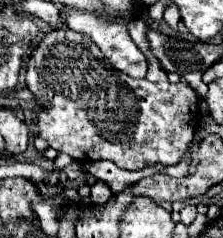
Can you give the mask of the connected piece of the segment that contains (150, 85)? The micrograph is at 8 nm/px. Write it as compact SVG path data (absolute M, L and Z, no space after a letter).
M132 19L130 37L148 59L148 75L144 79L132 79L116 71L104 59L100 49L92 43L92 39L76 31L54 29L40 41L40 45L36 47L36 51L28 61L26 85L42 101L42 113L38 115L38 135L46 139L50 147L82 163L108 159L120 169L128 169L128 171L138 171L154 163L176 165L182 159L182 153L192 141L200 117L198 95L188 83L172 85L168 81L164 69L160 67L158 59L152 53L152 47L146 39L146 31L148 31L148 23L144 19Z

